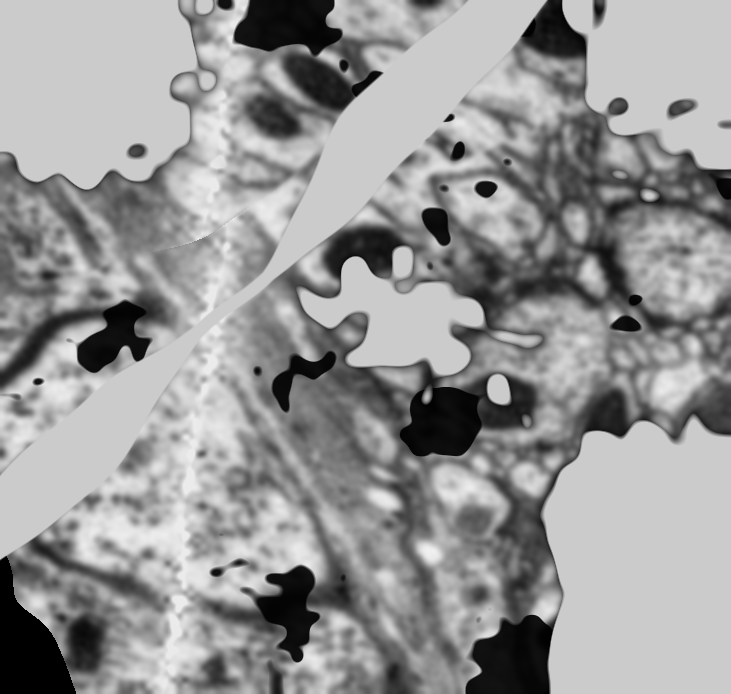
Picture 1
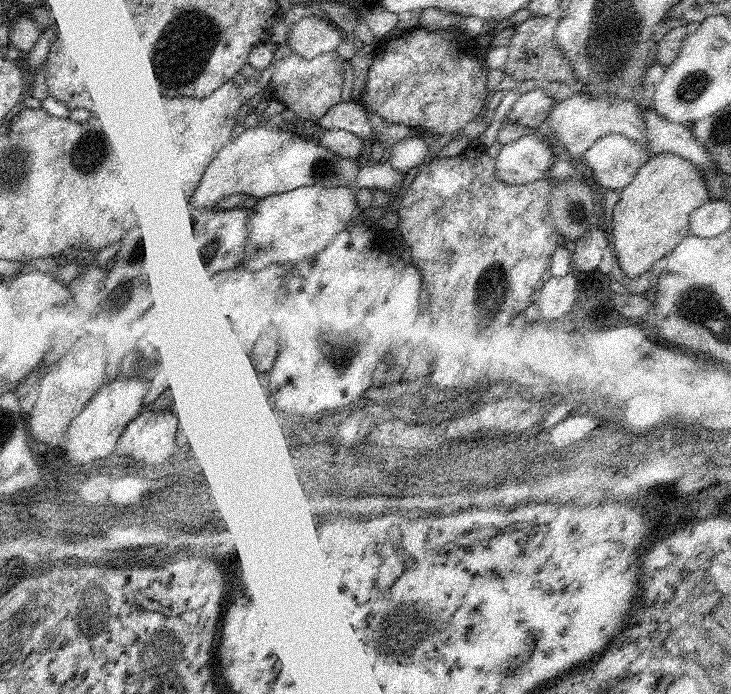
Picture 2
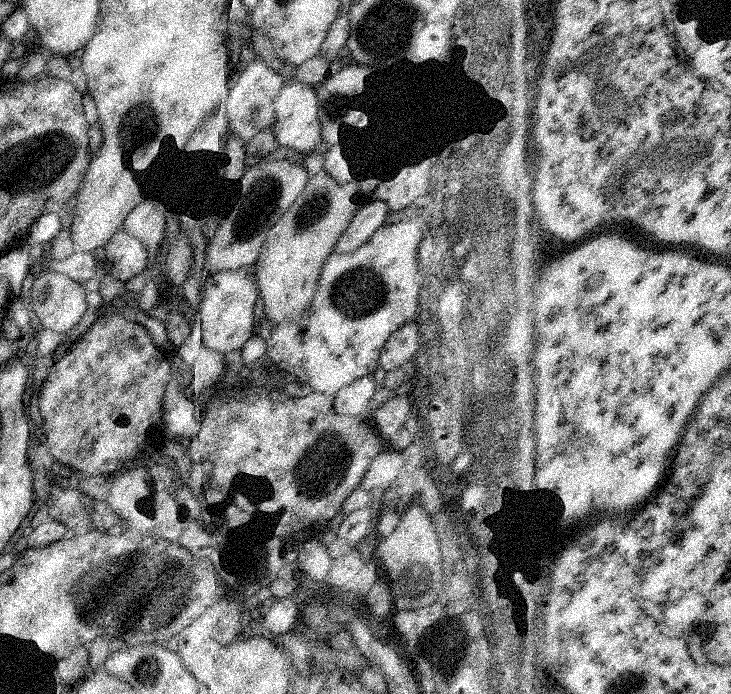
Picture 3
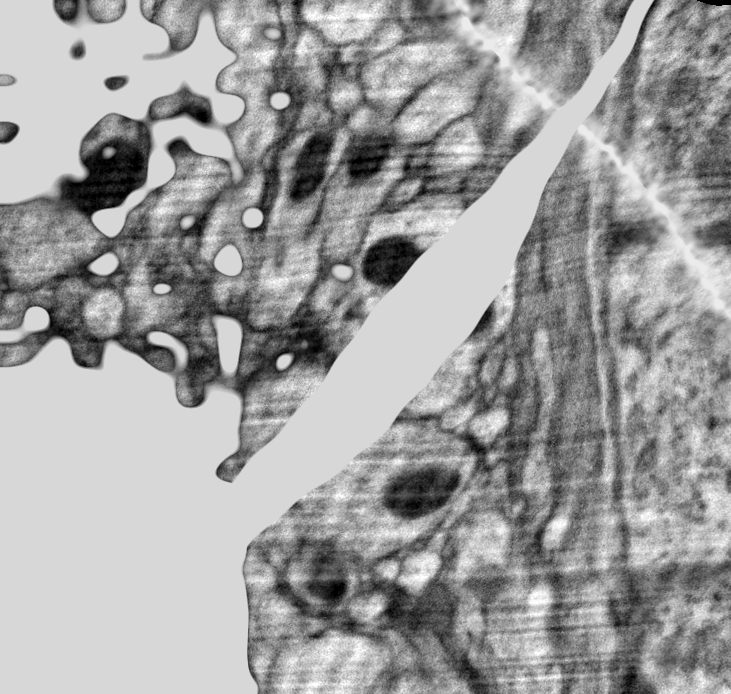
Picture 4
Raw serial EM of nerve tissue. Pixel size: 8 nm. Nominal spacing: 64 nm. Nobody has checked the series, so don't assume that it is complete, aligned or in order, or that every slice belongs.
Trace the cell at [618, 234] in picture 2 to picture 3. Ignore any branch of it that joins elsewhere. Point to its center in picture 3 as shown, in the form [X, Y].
[233, 687]

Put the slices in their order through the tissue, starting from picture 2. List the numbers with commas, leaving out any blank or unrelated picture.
2, 4, 1, 3

